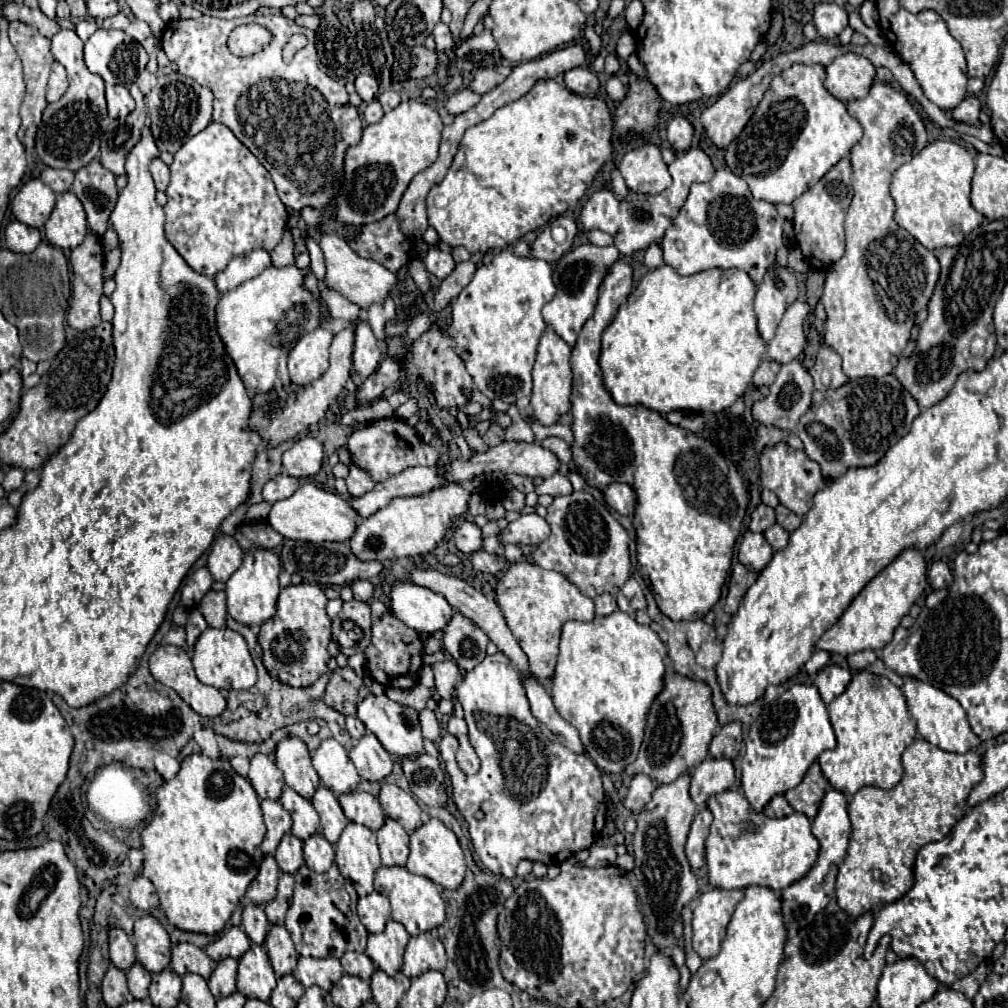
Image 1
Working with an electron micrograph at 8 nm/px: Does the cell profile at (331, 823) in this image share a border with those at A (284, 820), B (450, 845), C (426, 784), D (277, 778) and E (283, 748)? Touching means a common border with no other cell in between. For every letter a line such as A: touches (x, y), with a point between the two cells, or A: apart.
A: apart
B: apart
C: apart
D: apart
E: touches (315, 791)

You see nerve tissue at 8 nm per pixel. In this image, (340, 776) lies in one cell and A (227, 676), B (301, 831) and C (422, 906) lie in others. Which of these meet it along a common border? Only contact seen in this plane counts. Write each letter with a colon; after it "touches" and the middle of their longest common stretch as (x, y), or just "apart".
A: apart
B: apart
C: apart

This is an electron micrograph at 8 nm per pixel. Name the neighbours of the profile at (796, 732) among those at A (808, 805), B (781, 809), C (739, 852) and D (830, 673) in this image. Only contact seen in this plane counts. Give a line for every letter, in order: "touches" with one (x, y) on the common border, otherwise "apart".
A: touches (802, 778)
B: touches (771, 799)
C: touches (748, 802)
D: touches (819, 693)

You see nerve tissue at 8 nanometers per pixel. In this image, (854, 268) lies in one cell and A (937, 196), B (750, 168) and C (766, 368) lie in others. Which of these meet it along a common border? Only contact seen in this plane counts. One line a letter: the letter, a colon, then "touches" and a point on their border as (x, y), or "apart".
A: touches (895, 205)
B: touches (859, 124)
C: apart

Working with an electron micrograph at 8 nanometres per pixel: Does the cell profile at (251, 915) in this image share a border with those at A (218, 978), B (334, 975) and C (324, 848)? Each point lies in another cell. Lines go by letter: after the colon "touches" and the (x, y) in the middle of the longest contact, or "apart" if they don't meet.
A: apart
B: apart
C: apart

